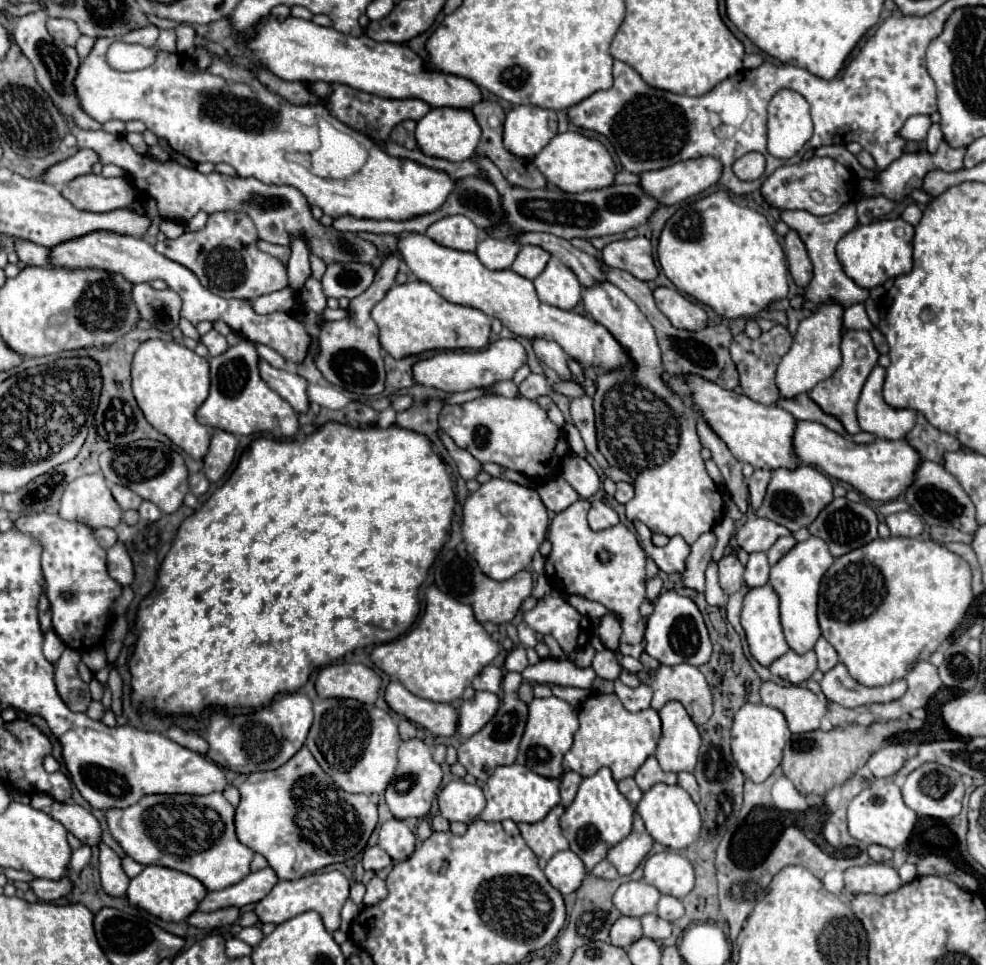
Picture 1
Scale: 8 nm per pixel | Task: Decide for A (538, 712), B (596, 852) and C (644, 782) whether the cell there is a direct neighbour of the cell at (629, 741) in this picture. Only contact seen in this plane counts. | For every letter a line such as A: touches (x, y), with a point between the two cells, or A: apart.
A: touches (572, 739)
B: touches (599, 769)
C: touches (642, 764)

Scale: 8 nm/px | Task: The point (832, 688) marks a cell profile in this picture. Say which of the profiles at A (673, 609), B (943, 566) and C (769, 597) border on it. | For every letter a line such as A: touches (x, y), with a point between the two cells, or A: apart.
A: apart
B: touches (864, 684)
C: apart

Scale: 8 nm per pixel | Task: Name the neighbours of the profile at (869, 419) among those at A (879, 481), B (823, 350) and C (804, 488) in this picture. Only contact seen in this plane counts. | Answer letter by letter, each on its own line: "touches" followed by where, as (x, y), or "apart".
A: touches (890, 439)
B: apart
C: apart

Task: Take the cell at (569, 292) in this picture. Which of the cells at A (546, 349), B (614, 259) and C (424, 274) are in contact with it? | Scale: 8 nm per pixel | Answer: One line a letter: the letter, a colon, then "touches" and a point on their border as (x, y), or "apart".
A: apart
B: apart
C: touches (546, 302)

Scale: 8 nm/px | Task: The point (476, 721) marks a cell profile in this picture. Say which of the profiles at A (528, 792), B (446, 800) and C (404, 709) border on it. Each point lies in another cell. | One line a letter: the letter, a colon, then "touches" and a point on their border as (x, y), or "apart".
A: apart
B: apart
C: touches (457, 721)

